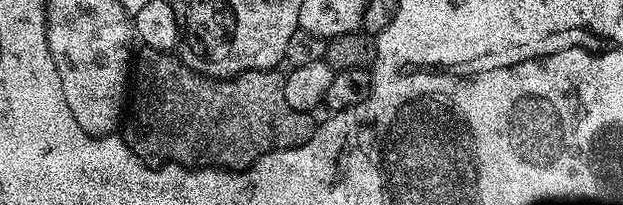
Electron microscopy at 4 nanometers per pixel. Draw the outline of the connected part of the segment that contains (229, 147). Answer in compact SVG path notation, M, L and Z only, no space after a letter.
M144 46L141 51L134 58L134 77L130 82L130 113L122 137L128 147L149 164L239 170L252 165L264 154L301 146L312 136L313 115L286 104L284 83L281 75L276 75L275 69L247 70L233 78L211 78L208 74L200 74L190 68L175 53L155 50L149 46Z

